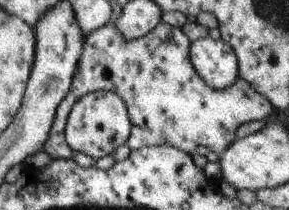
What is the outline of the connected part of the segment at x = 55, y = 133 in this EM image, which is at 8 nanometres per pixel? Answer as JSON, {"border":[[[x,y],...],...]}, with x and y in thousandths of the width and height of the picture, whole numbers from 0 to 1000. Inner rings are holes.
{"border":[[[384,100],[322,138],[287,186],[277,271],[263,295],[235,443],[215,467],[187,533],[187,557],[166,619],[159,671],[142,719],[176,757],[246,757],[253,719],[225,667],[225,586],[246,510],[287,452],[336,438],[394,438],[433,500],[446,567],[446,638],[436,690],[450,714],[505,695],[585,690],[623,719],[661,733],[675,700],[713,700],[758,743],[806,671],[810,629],[837,586],[920,567],[941,529],[941,495],[893,429],[882,429],[830,362],[775,424],[723,419],[671,338],[651,262],[654,195],[630,167],[619,129],[547,105],[495,171],[439,190]]]}

